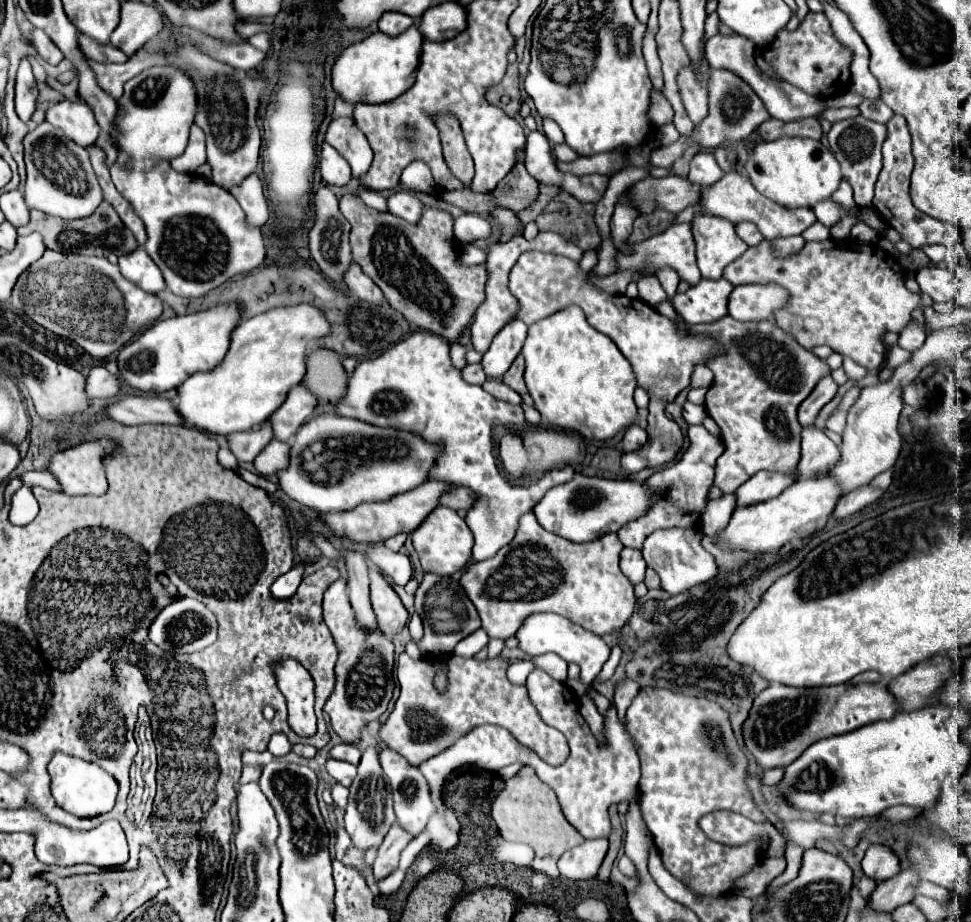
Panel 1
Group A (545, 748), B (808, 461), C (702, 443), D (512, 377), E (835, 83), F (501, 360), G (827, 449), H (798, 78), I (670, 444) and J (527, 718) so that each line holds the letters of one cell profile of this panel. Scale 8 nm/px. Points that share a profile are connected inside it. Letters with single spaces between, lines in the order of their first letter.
A J
B G
C
D
E H
F
I

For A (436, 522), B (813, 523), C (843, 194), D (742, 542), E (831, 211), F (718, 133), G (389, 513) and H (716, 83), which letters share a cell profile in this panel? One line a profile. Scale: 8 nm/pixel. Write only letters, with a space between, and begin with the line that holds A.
A
B D
C
E
F H
G

